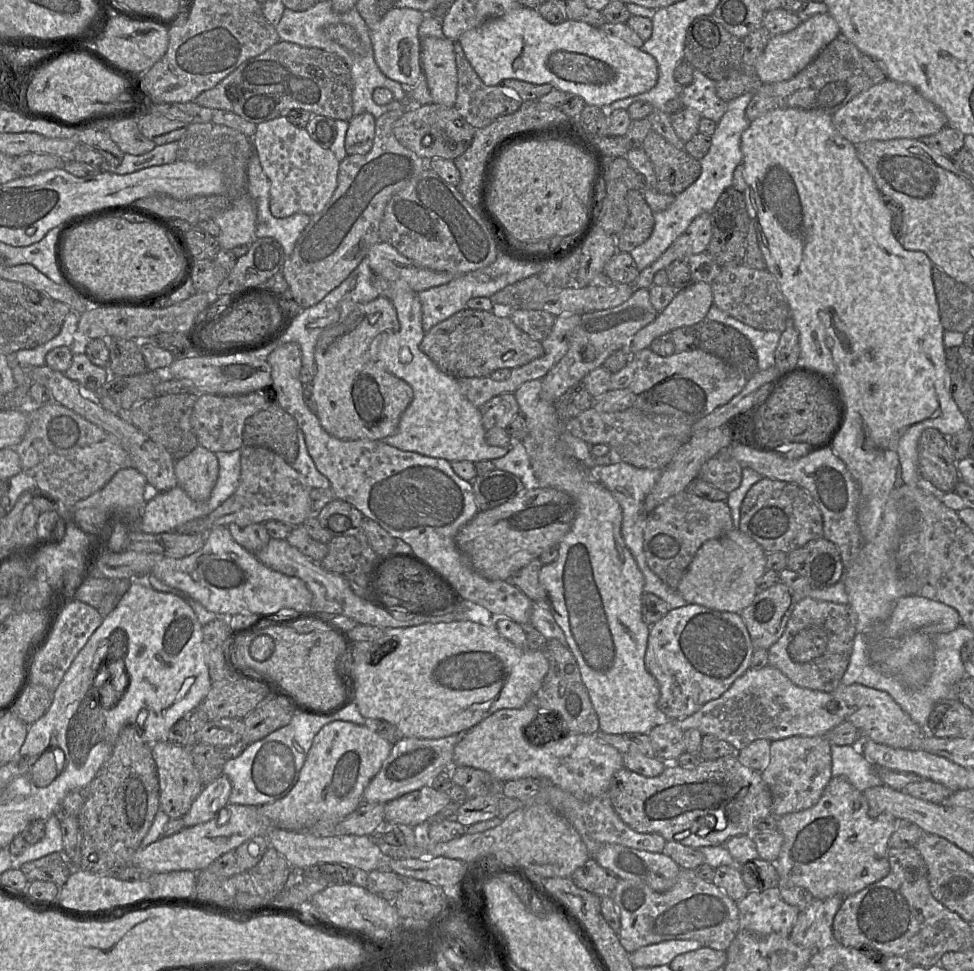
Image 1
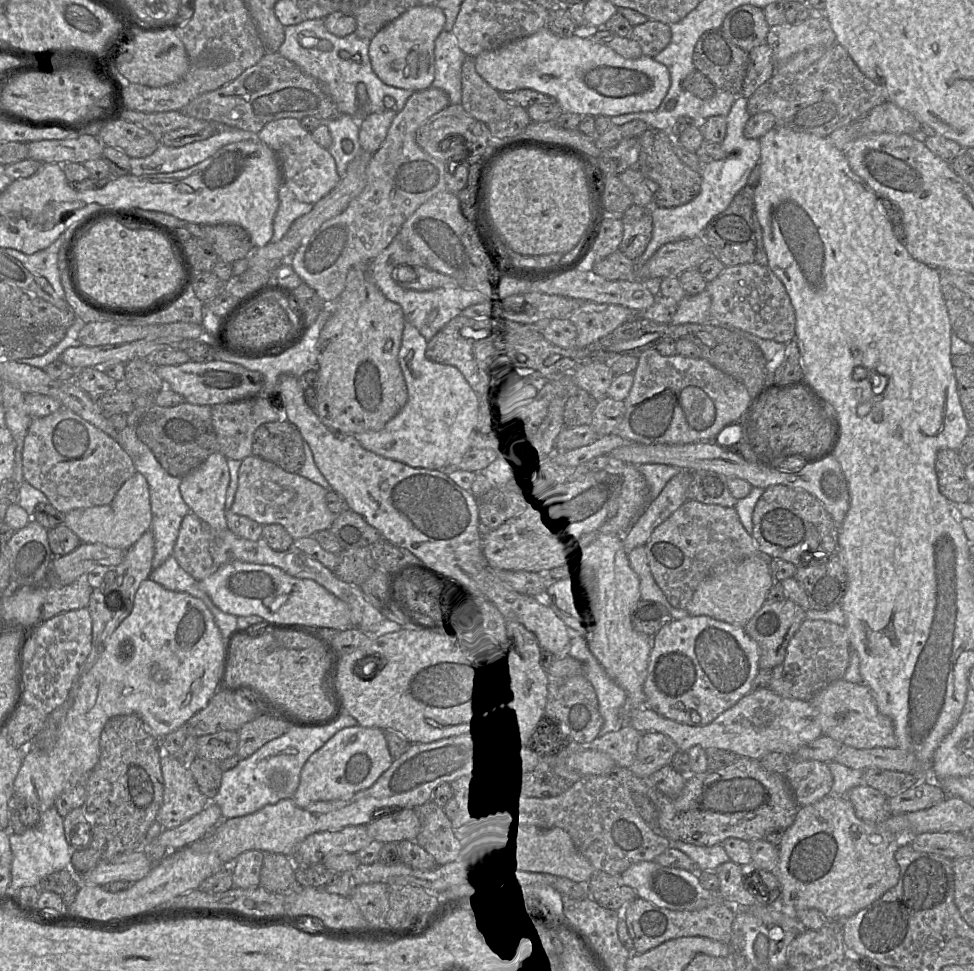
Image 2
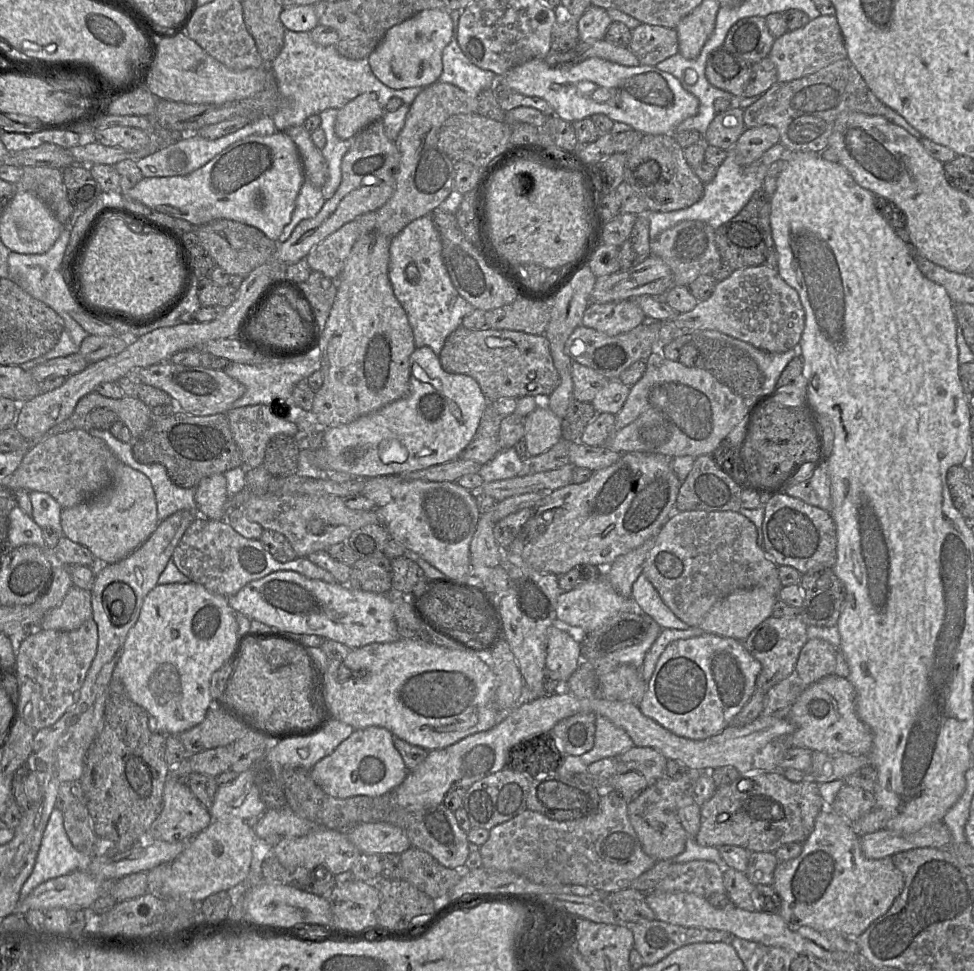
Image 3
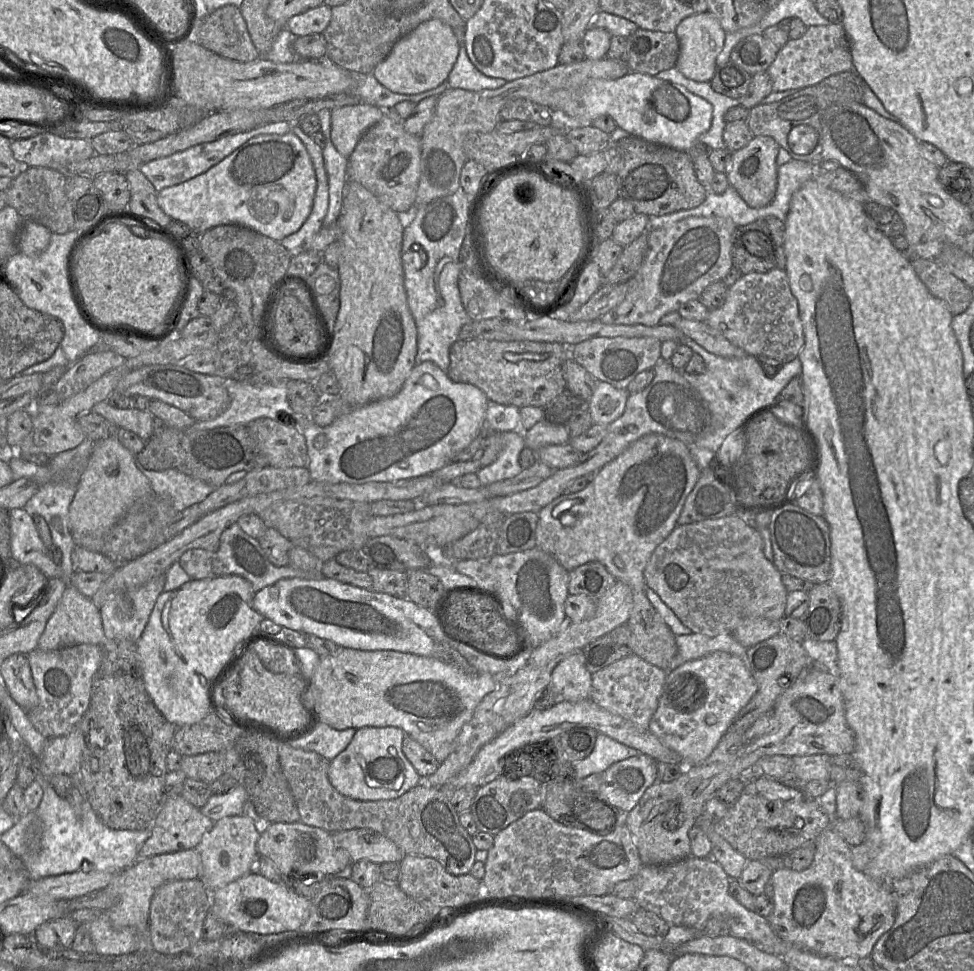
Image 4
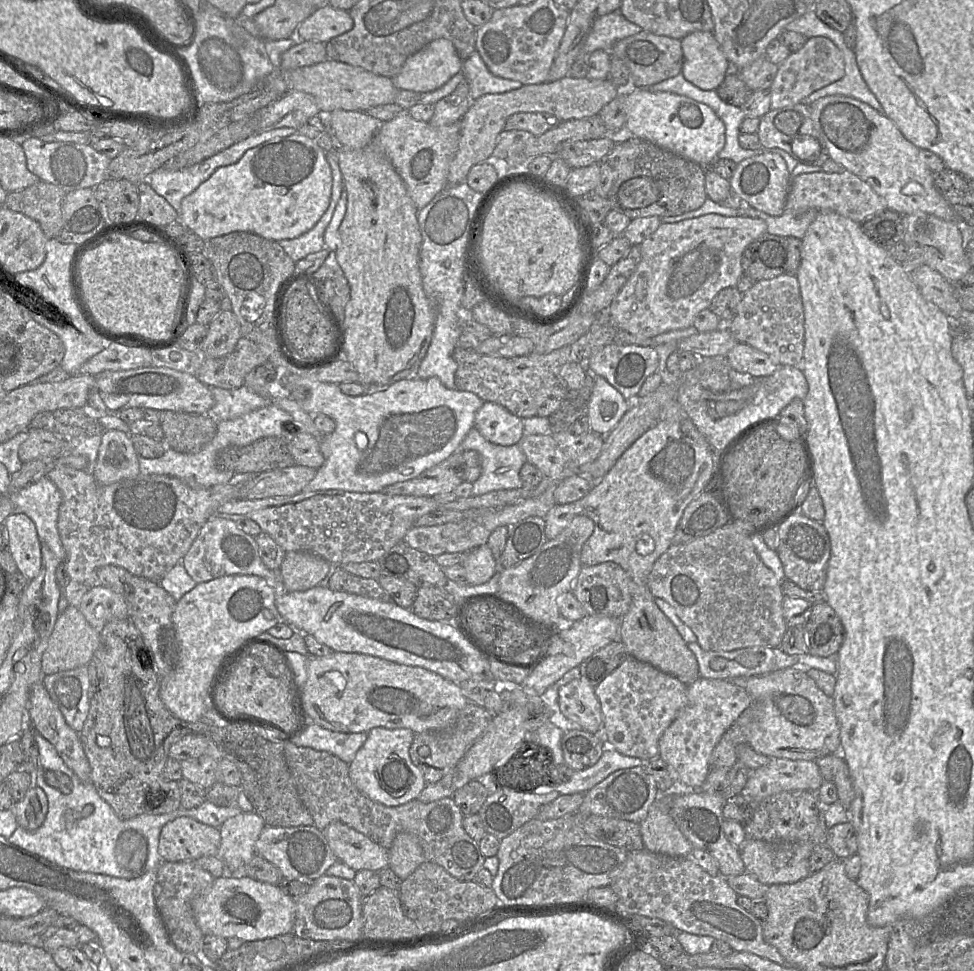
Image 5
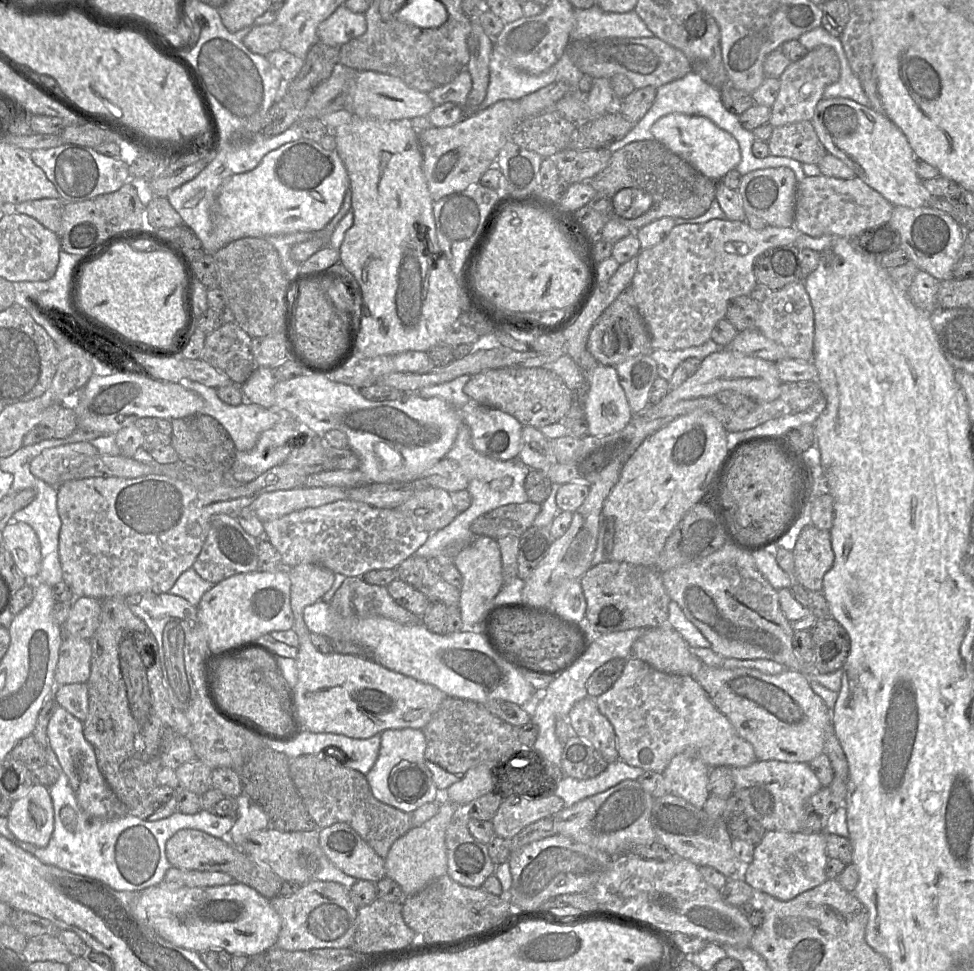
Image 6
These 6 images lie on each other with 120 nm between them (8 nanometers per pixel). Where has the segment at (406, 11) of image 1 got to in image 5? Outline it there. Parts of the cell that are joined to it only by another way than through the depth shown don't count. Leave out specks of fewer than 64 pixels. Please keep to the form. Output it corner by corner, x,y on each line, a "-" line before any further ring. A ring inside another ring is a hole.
439,38
410,56
405,61
400,72
391,79
398,90
430,92
438,89
454,75
461,72
462,64
463,60
457,53
453,43
448,39

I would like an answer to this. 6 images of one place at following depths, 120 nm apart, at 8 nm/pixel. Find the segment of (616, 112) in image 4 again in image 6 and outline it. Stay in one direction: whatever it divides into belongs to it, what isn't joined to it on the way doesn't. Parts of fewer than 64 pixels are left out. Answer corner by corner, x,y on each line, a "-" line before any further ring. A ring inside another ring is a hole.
671,113
657,120
651,127
651,133
655,141
715,182
736,169
741,161
740,148
734,137
702,116

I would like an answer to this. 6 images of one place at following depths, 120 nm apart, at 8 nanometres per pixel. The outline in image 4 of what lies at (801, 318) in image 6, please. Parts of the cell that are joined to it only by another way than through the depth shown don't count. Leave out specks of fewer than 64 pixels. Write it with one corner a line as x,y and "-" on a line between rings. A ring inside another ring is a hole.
778,268
742,275
728,288
724,304
709,311
705,323
763,363
788,363
799,356
804,346
798,301
791,292
786,271

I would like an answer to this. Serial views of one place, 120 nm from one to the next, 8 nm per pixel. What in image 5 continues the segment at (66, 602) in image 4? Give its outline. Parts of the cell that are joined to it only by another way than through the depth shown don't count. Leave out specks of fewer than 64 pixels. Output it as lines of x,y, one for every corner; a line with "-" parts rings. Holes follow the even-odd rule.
68,605
56,620
54,629
48,640
42,659
41,668
43,675
55,674
57,672
72,670
87,666
93,654
100,644
100,634
85,619
78,607

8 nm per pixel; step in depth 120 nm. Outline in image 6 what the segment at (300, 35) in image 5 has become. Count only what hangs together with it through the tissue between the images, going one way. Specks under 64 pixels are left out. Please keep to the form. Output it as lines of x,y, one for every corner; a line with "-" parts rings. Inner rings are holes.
343,4
319,24
317,36
326,45
340,47
363,35
366,30
365,15
354,13

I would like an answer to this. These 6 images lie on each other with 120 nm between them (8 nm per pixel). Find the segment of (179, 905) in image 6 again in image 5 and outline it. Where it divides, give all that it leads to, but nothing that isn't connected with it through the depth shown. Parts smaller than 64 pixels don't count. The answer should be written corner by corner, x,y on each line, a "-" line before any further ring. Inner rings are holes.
226,874
216,878
206,891
192,901
192,910
204,936
215,935
226,939
236,937
245,942
293,932
296,900
279,885
260,882
242,874

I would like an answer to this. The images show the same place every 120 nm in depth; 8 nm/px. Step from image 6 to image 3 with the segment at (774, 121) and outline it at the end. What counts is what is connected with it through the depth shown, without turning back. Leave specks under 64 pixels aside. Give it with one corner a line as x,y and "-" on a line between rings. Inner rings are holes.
820,15
804,27
787,31
774,40
769,57
777,70
777,81
789,82
802,78
848,57
843,35
835,15

